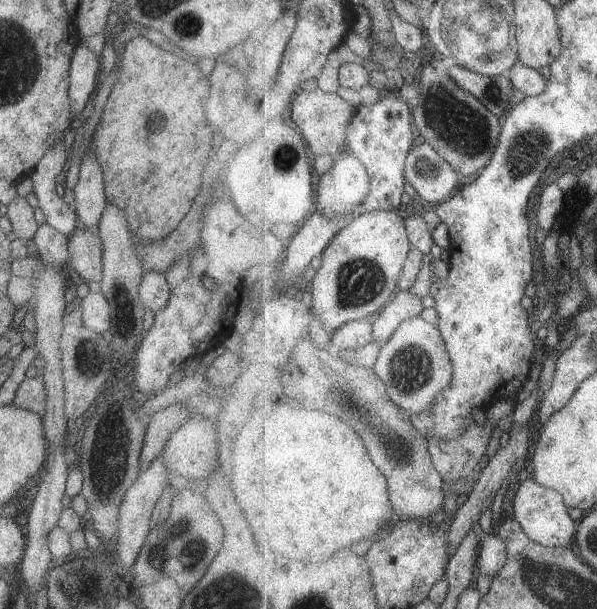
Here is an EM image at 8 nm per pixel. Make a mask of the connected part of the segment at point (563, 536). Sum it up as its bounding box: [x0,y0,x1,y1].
[513,478,576,547]

